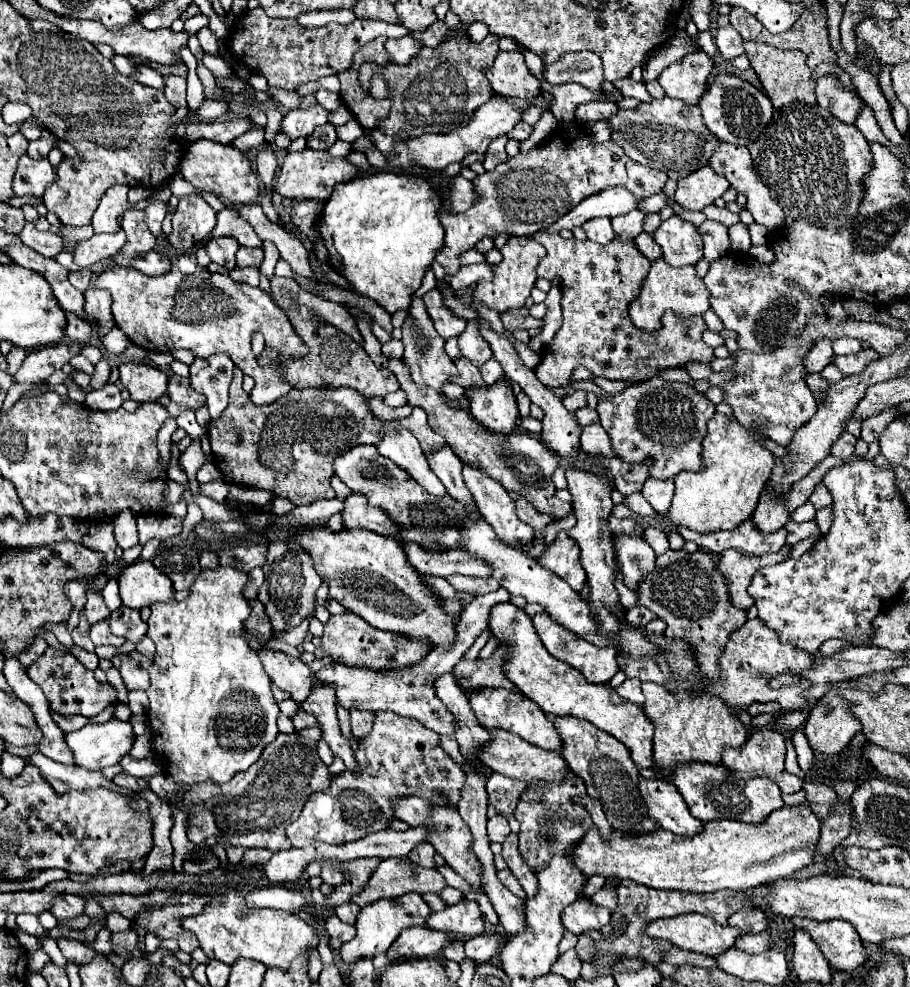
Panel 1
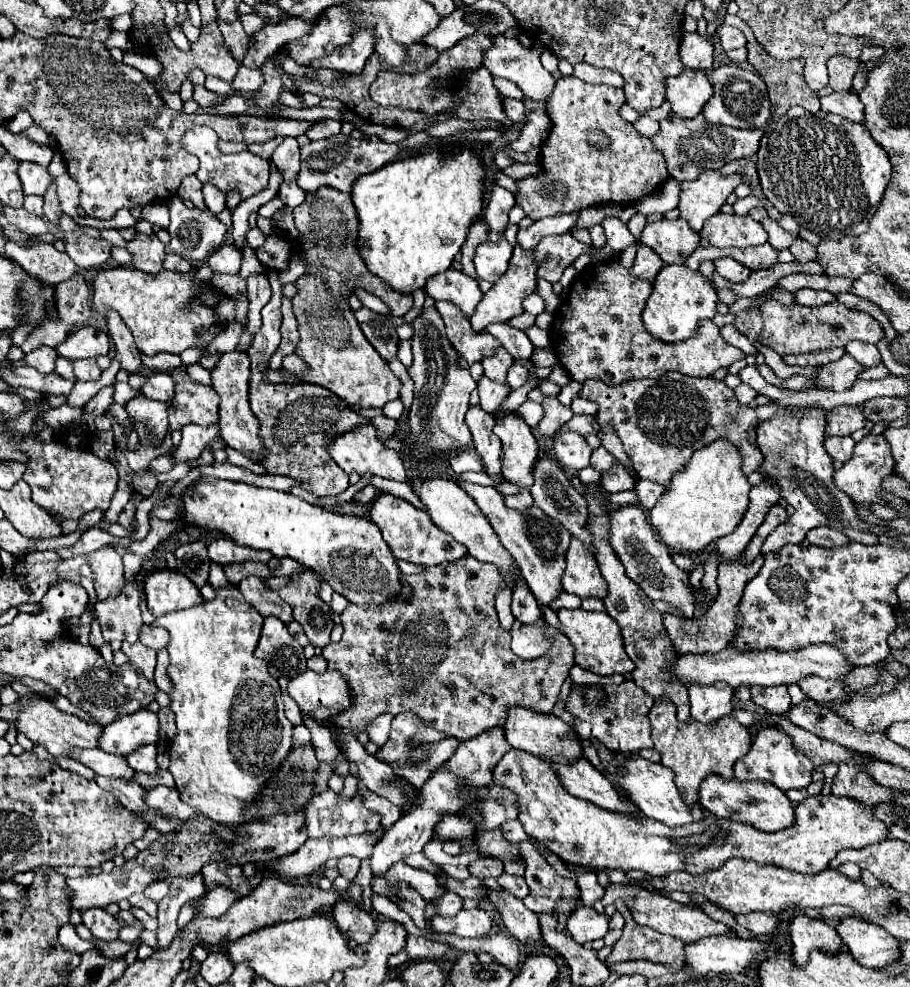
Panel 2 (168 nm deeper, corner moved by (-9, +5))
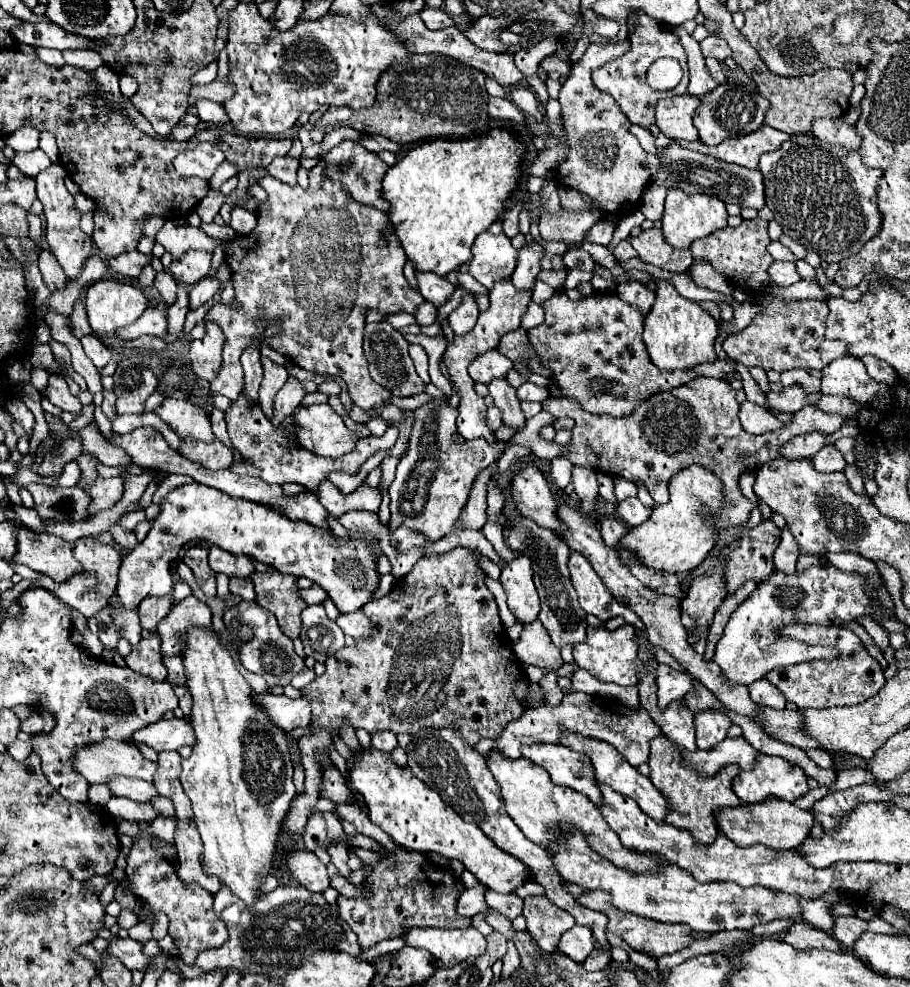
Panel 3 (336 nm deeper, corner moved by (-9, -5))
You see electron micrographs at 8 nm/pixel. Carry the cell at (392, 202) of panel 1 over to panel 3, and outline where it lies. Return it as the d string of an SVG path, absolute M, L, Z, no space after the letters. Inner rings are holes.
M495 127L479 137L421 143L387 171L383 179L383 197L391 203L389 221L393 223L393 233L399 237L407 257L415 263L415 271L431 271L443 277L469 261L475 237L501 217L509 197L519 187L525 149L525 143L517 141L513 131Z

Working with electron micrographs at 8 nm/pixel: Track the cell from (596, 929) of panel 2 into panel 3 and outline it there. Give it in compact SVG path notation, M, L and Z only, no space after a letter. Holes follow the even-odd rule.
M575 925L573 929L565 931L561 941L559 941L559 947L557 947L561 953L565 953L571 961L575 963L583 963L589 953L595 949L593 945L593 933L589 927L579 927Z

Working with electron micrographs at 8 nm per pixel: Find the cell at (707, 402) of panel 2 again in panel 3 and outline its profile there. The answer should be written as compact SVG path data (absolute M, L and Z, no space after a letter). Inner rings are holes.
M697 377L681 387L675 387L665 393L653 395L649 401L643 401L631 415L627 417L609 417L609 415L591 415L583 413L583 409L573 399L553 399L547 397L543 409L549 411L555 419L571 417L575 421L575 429L569 445L565 447L563 457L567 457L573 465L585 465L599 473L609 473L615 477L625 477L627 481L641 483L649 495L659 501L669 501L667 485L675 473L685 467L701 465L713 475L717 475L723 483L725 507L719 509L707 521L717 529L737 527L747 523L751 513L751 501L743 497L739 491L739 477L747 471L755 471L763 463L775 459L785 441L801 433L835 433L845 417L829 415L819 407L807 405L805 409L793 415L793 421L787 423L779 431L769 431L763 435L751 435L743 431L739 423L739 403L735 399L733 387L723 379Z

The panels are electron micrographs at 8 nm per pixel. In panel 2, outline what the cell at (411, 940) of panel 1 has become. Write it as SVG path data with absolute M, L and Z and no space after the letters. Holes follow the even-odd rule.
M409 935L407 945L401 953L389 957L389 967L399 967L407 961L423 961L423 959L441 959L447 953L447 943L431 941L421 935Z

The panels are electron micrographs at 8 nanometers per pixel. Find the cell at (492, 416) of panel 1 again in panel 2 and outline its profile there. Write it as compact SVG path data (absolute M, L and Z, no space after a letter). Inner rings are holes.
M515 411L493 413L495 427L493 433L503 443L503 475L507 481L521 487L533 485L533 463L537 459L537 441L531 427Z

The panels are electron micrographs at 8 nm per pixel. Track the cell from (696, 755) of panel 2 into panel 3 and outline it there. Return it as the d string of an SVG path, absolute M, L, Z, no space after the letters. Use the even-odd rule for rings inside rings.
M655 737L651 741L651 757L649 757L649 779L651 783L667 797L667 807L669 815L665 821L677 829L685 829L693 835L693 839L701 845L711 845L715 837L719 835L719 827L715 821L715 813L723 807L737 807L741 801L731 789L733 779L737 777L739 769L735 765L729 765L721 769L715 777L703 777L697 775L695 771L687 769L681 765L681 753L679 747L673 745L667 737Z

